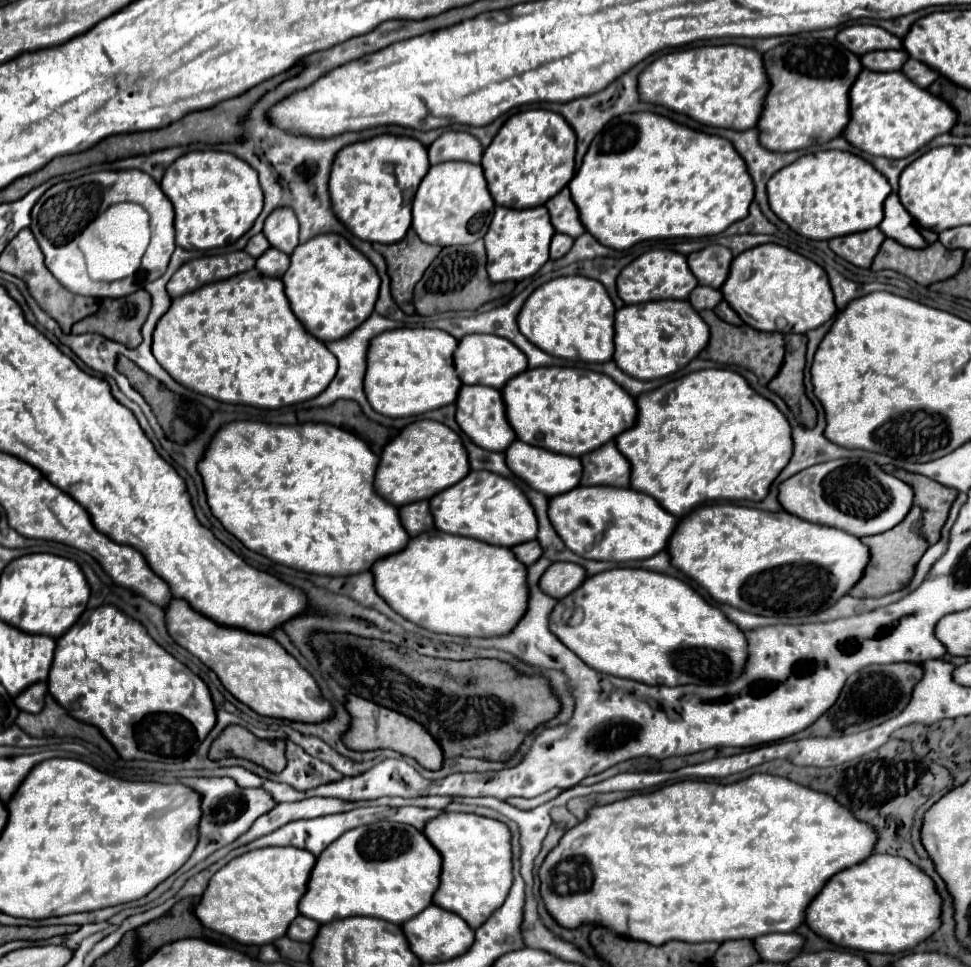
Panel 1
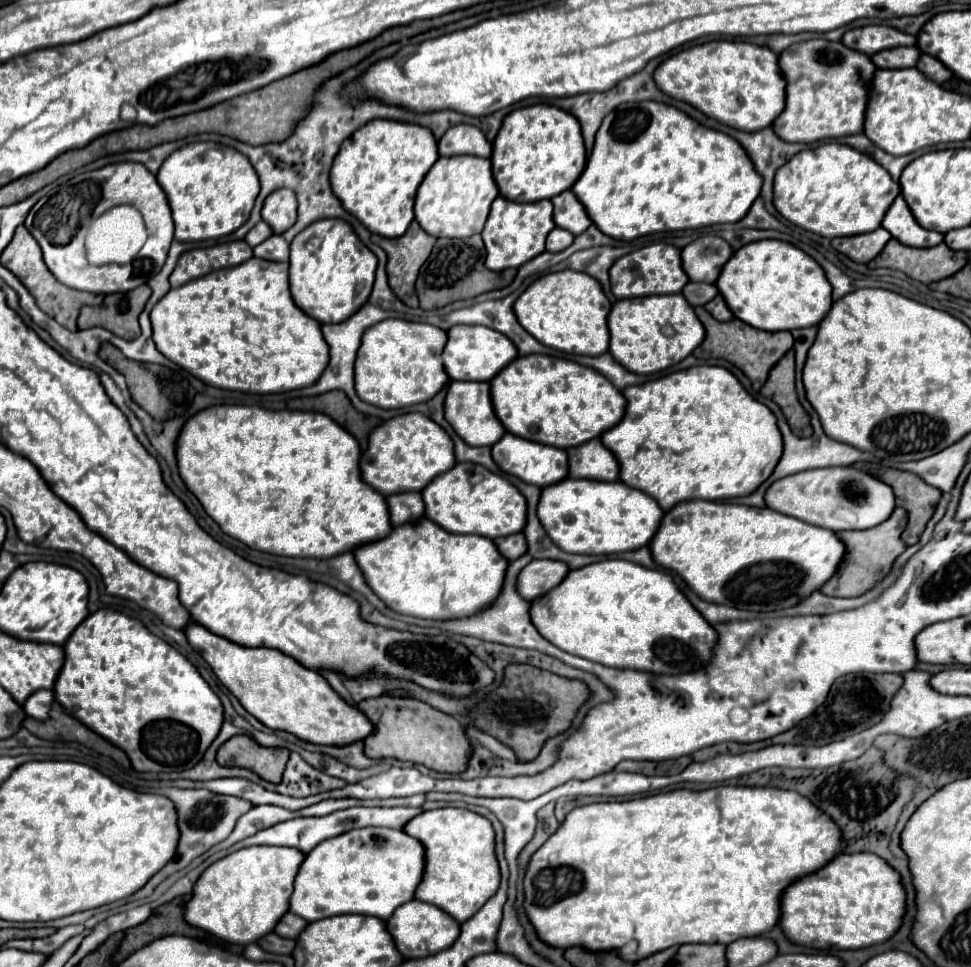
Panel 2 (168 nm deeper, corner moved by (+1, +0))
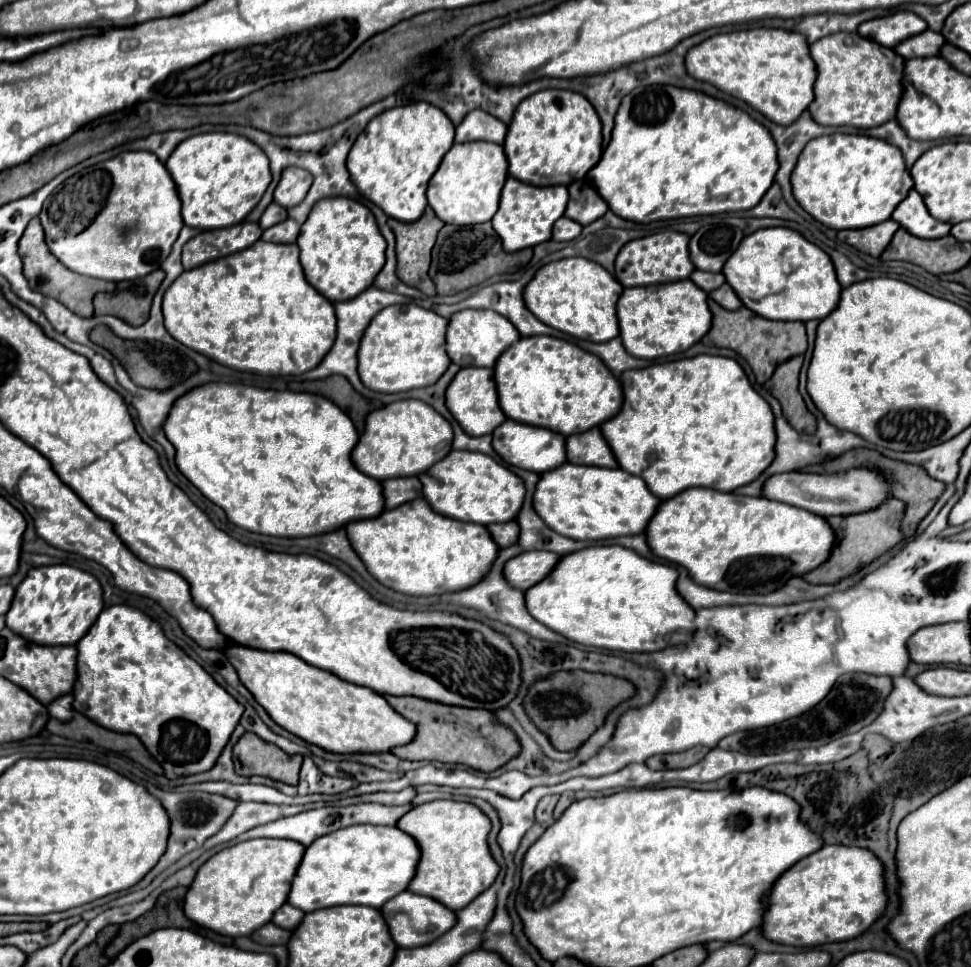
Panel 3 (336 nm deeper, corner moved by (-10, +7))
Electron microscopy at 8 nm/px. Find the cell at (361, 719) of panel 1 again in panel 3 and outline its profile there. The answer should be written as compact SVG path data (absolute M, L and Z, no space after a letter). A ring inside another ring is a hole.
M384 695L388 705L400 713L404 719L412 721L416 725L416 735L410 743L394 747L392 753L400 759L410 761L436 761L436 759L462 759L462 761L442 761L442 763L456 763L456 765L468 765L476 771L490 773L498 767L502 767L508 759L516 757L520 751L520 745L516 741L516 735L498 725L494 715L486 709L468 709L458 705L444 705L422 697L394 697Z

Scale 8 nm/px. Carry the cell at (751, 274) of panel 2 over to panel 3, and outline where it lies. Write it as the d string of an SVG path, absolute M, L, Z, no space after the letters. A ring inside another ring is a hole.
M786 227L760 229L744 237L722 273L748 309L774 321L824 319L836 309L842 291L830 257L798 231Z

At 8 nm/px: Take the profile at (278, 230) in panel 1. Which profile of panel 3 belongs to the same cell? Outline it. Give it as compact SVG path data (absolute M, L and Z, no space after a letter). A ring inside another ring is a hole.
M286 169L282 173L280 185L274 191L274 203L284 209L292 209L302 203L308 189L312 185L312 175L304 173L304 169Z

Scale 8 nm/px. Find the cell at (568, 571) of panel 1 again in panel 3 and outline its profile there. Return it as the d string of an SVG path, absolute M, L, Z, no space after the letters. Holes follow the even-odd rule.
M532 551L522 553L520 557L514 557L504 567L504 575L508 577L508 583L520 591L528 591L536 583L540 583L560 561L558 553L552 551Z

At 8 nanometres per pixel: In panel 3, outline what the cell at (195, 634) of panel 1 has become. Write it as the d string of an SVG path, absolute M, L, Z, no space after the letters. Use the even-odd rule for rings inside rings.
M228 639L222 653L236 669L244 687L280 727L326 751L382 753L390 751L392 745L408 743L416 733L416 727L388 707L384 697L376 691L312 667L288 651L262 651Z

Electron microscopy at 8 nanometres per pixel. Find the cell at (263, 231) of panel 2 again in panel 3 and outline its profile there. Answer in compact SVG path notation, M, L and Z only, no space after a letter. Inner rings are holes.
M270 203L268 209L264 211L262 219L260 219L260 227L262 227L262 229L268 229L268 227L272 227L272 225L276 225L276 223L282 223L286 217L288 217L288 213L286 213L280 205Z

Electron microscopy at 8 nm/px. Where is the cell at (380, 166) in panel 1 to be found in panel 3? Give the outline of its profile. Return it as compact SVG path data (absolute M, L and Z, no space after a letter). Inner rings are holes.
M414 103L406 107L394 107L378 117L374 117L366 129L358 135L354 147L348 153L348 171L350 179L356 185L358 193L378 205L388 217L412 223L422 217L426 209L426 185L434 171L438 169L442 157L448 153L448 149L454 143L454 125L450 119L434 105L430 103Z

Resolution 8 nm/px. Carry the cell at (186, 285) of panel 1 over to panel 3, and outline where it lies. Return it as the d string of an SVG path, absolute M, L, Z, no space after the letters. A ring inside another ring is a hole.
M238 223L234 227L204 231L196 239L188 241L182 251L182 265L186 271L196 269L204 263L238 253L252 247L262 235L258 223Z

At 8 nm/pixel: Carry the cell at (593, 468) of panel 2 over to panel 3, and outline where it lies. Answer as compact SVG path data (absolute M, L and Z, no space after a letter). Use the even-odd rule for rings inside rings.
M590 429L588 433L578 433L566 439L568 461L574 465L596 465L596 467L618 467L618 461L602 437L600 429Z

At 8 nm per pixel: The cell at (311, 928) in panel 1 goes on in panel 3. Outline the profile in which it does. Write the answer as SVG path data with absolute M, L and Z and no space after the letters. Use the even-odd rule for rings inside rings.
M286 903L286 905L282 905L282 909L278 909L274 913L272 923L274 925L280 925L280 927L284 927L288 931L292 931L292 929L296 929L302 923L302 919L304 919L304 913L298 907Z

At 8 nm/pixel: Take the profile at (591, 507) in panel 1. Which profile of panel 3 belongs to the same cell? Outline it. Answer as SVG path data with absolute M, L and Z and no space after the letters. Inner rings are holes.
M572 463L540 475L534 495L534 509L544 523L552 531L578 541L640 535L658 511L658 505L660 499L648 485L624 469L596 469Z

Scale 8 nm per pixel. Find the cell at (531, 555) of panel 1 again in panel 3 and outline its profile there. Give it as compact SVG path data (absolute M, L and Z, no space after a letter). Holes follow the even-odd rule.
M508 521L508 525L490 525L488 531L492 533L494 541L500 547L508 547L508 545L516 545L518 543L518 535L520 535L520 527L516 521Z

